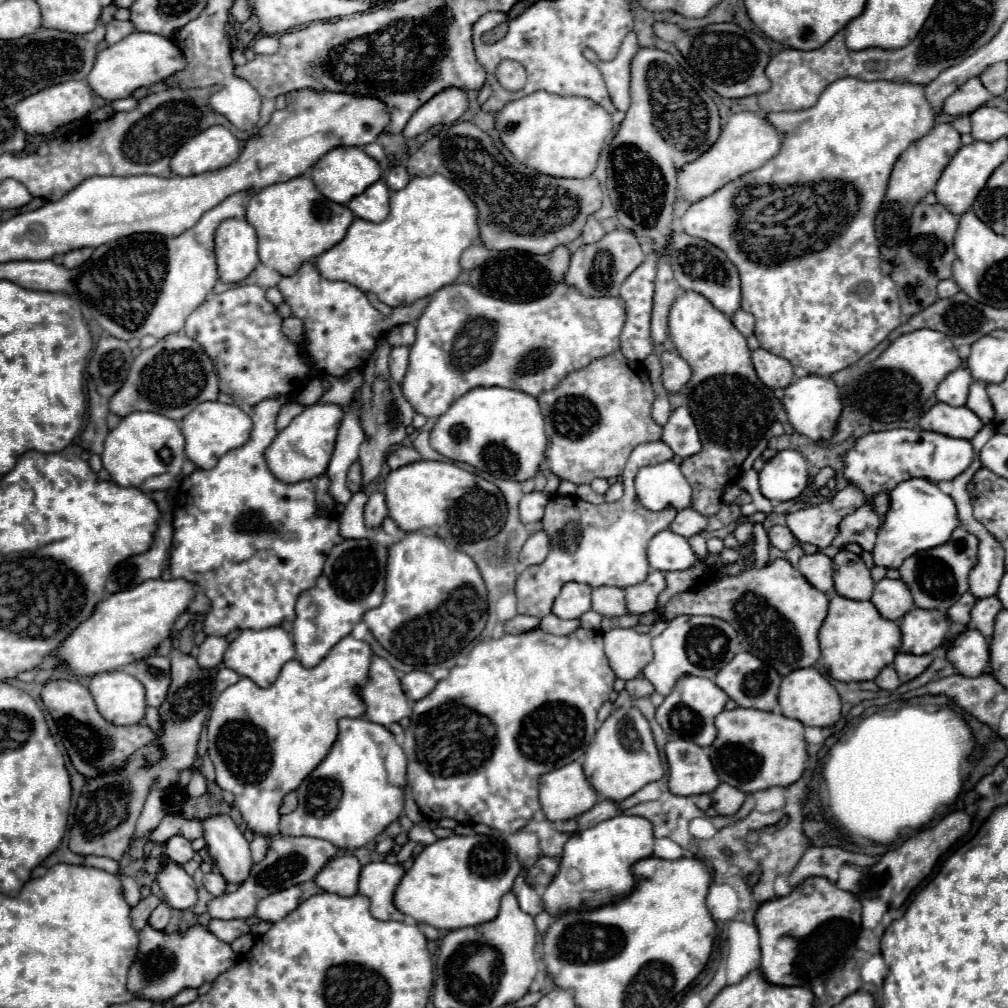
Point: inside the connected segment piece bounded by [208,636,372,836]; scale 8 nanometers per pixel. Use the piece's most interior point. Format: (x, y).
(295, 721)

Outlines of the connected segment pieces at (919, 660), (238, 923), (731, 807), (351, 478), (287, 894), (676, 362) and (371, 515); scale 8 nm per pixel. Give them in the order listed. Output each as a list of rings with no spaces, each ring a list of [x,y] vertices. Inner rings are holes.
[[[898,652],[896,658],[894,658],[894,668],[900,676],[902,682],[910,682],[914,680],[916,676],[920,676],[932,662],[932,656],[930,654],[924,654],[924,656],[912,656],[912,654],[904,654],[904,652]]]
[[[210,920],[208,928],[226,944],[232,944],[236,938],[252,932],[246,920]]]
[[[720,784],[712,794],[712,802],[714,802],[714,808],[720,816],[732,816],[740,810],[740,806],[744,804],[746,800],[746,794],[732,788],[730,784]]]
[[[354,462],[352,468],[348,470],[348,490],[352,494],[362,490],[362,466],[360,466],[360,462]]]
[[[298,886],[274,892],[274,894],[266,896],[266,898],[262,898],[256,904],[256,916],[260,920],[278,922],[298,906],[298,900],[300,900],[300,888]]]
[[[662,352],[660,364],[662,364],[662,386],[668,392],[680,392],[690,380],[688,362],[682,360],[676,352]]]
[[[372,492],[366,508],[364,508],[364,520],[368,528],[378,528],[382,524],[382,520],[388,516],[388,508],[386,508],[386,498],[382,492]]]

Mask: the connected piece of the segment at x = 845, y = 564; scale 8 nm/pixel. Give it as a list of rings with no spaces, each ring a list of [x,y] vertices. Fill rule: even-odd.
[[[840,550],[834,556],[834,590],[850,600],[870,600],[874,582],[860,556]]]

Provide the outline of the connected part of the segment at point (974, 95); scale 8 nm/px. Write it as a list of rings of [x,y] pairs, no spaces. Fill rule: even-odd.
[[[970,78],[944,102],[942,110],[950,116],[966,116],[986,104],[990,98],[992,94],[982,86],[982,82],[978,78]]]

